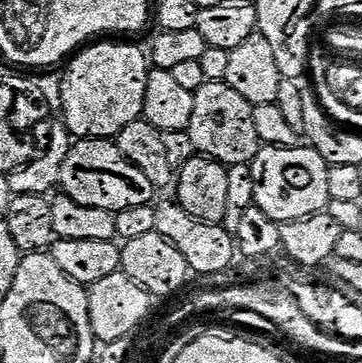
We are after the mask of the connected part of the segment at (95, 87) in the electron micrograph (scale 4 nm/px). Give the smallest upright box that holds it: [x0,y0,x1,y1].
[60,41,150,139]

